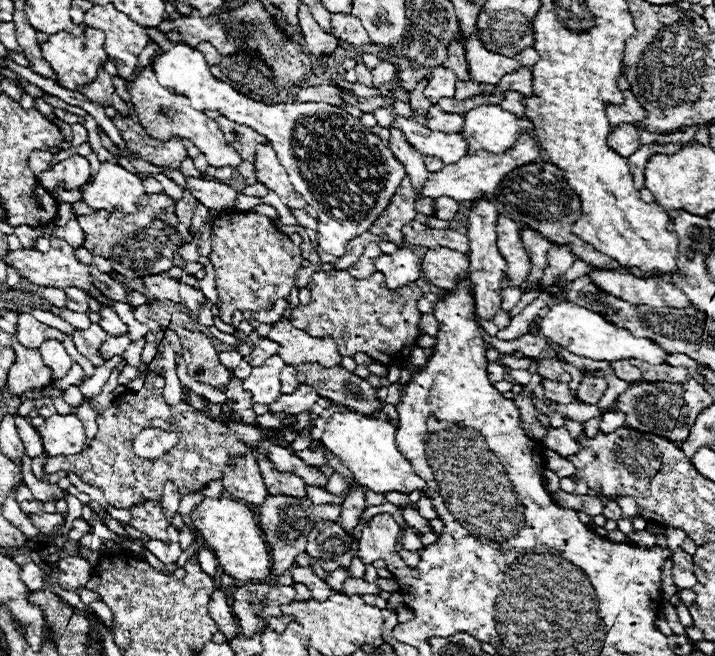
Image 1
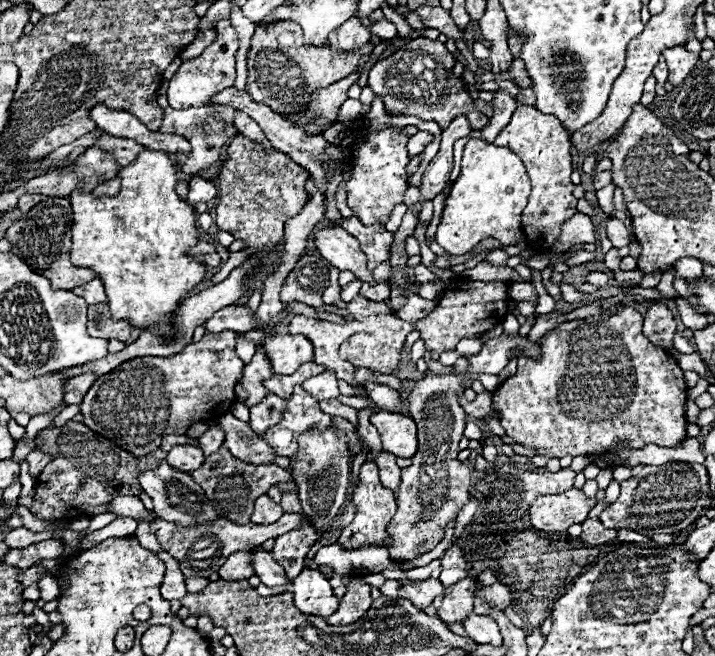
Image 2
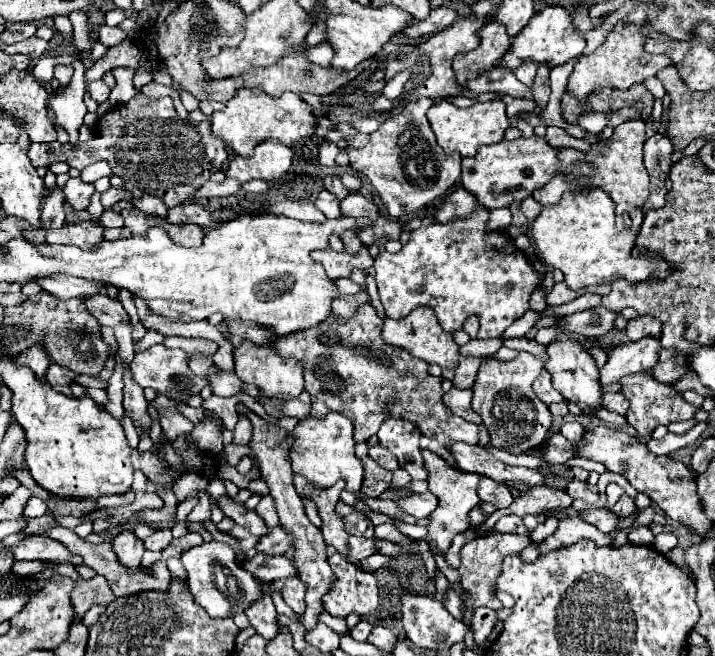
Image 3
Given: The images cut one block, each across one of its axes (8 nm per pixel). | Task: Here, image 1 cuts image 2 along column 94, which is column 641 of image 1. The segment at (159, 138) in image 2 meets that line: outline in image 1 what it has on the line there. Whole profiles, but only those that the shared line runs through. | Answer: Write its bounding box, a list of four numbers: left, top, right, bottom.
[608,90,648,126]

